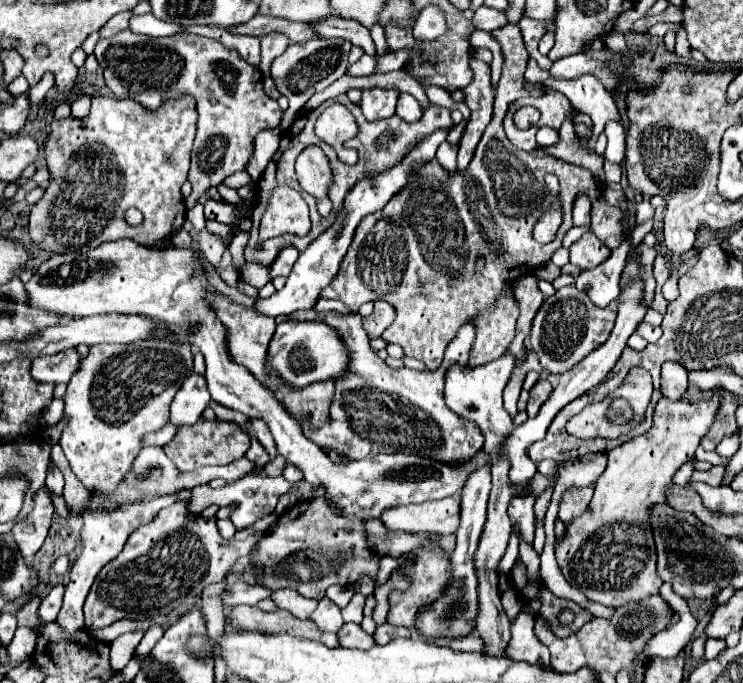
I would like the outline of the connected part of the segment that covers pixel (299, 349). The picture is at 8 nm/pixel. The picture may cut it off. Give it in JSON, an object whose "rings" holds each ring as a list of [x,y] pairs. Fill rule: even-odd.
{"rings":[[[282,321],[276,327],[272,343],[268,345],[266,365],[268,373],[274,371],[286,385],[306,387],[316,381],[326,381],[328,377],[338,377],[344,373],[348,363],[348,353],[338,333],[320,321]]]}

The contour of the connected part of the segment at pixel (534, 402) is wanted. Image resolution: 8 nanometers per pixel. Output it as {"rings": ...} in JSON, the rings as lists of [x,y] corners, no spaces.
{"rings":[[[540,379],[532,389],[530,389],[530,399],[528,399],[528,417],[534,417],[538,413],[538,409],[542,407],[542,403],[550,397],[550,383],[546,379]]]}

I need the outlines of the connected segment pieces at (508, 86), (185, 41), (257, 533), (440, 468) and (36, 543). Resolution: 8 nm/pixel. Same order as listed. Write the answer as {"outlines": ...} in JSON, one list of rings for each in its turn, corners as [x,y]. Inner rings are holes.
{"outlines":[[[[508,23],[502,29],[496,29],[496,39],[504,51],[504,69],[498,81],[494,117],[486,127],[468,169],[448,173],[438,159],[418,165],[410,173],[404,189],[400,189],[384,209],[362,219],[350,251],[346,253],[348,261],[342,261],[340,275],[322,291],[324,299],[340,299],[352,311],[364,301],[378,301],[382,295],[384,301],[396,307],[396,321],[384,331],[382,339],[386,343],[398,343],[408,357],[422,359],[428,365],[428,371],[434,371],[442,363],[448,343],[464,323],[472,323],[476,329],[468,359],[470,367],[484,365],[508,349],[520,313],[512,295],[512,281],[516,281],[516,275],[512,277],[510,273],[516,269],[522,269],[524,273],[540,267],[562,247],[562,239],[572,227],[572,203],[578,193],[586,191],[592,199],[594,233],[602,237],[610,249],[616,249],[624,239],[622,211],[606,203],[588,169],[556,159],[544,151],[520,151],[504,135],[502,121],[508,107],[520,97],[544,95],[546,87],[538,85],[526,89],[524,72],[529,54],[524,49],[518,25]],[[546,173],[554,173],[560,181],[564,223],[552,243],[538,245],[534,239],[528,243],[530,177],[538,179]],[[462,255],[464,265],[460,269],[462,275],[458,275],[448,267],[448,261],[460,259]],[[480,255],[486,259],[486,269],[494,267],[494,275],[476,271],[476,259]],[[360,273],[366,273],[368,281],[364,281]]],[[[124,29],[114,37],[98,39],[94,47],[94,55],[102,67],[106,85],[120,99],[128,97],[128,99],[140,101],[148,109],[158,107],[164,99],[170,99],[182,93],[188,93],[196,99],[198,131],[196,131],[196,139],[192,147],[192,167],[188,175],[188,181],[192,183],[192,193],[186,199],[188,209],[192,209],[210,187],[220,185],[226,177],[230,177],[236,171],[244,171],[254,151],[254,145],[252,145],[254,137],[268,127],[278,127],[282,121],[282,109],[263,91],[263,75],[260,70],[248,65],[238,53],[232,53],[232,49],[224,49],[224,45],[220,45],[216,39],[208,39],[200,35],[148,37],[148,35],[136,35],[130,29]]],[[[176,501],[176,505],[162,509],[152,523],[136,529],[116,561],[110,561],[98,573],[84,603],[86,627],[94,631],[118,619],[158,621],[180,603],[198,597],[206,585],[222,581],[240,557],[250,555],[256,541],[274,521],[276,515],[268,515],[252,527],[236,531],[232,539],[222,539],[216,529],[216,519],[192,517],[184,501]]],[[[120,239],[102,243],[98,249],[92,249],[84,255],[50,255],[26,283],[26,301],[34,309],[44,309],[48,313],[64,317],[88,317],[104,313],[124,313],[124,315],[142,315],[154,317],[154,321],[166,321],[172,327],[188,329],[190,323],[198,323],[198,329],[188,333],[188,341],[200,347],[206,359],[206,383],[212,399],[228,409],[240,411],[250,419],[262,419],[276,441],[278,455],[288,463],[302,469],[304,479],[314,487],[324,487],[328,501],[340,509],[344,515],[354,515],[362,523],[368,519],[380,517],[388,507],[424,503],[432,499],[444,499],[460,491],[478,467],[490,465],[490,459],[484,451],[476,453],[472,461],[464,467],[450,467],[428,457],[418,455],[376,455],[360,461],[350,461],[348,465],[332,463],[330,457],[310,439],[304,437],[300,423],[284,411],[284,405],[274,397],[274,393],[242,365],[236,365],[226,349],[224,327],[216,321],[210,305],[204,297],[210,293],[206,289],[206,277],[196,265],[194,251],[170,249],[158,251],[138,245],[132,239]]],[[[42,487],[36,495],[34,495],[34,509],[28,513],[28,517],[24,517],[20,523],[16,523],[12,527],[12,535],[18,541],[18,547],[24,555],[26,561],[30,561],[34,557],[34,553],[42,547],[48,529],[50,529],[50,521],[52,521],[52,501],[48,495],[48,489]]]]}

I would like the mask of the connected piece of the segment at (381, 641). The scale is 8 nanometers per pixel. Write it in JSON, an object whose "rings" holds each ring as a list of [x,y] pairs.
{"rings":[[[384,623],[384,625],[378,625],[376,627],[376,633],[374,633],[374,641],[378,645],[386,645],[388,641],[396,639],[396,637],[404,637],[404,639],[410,639],[412,637],[412,631],[406,629],[406,627],[394,627],[390,623]]]}

